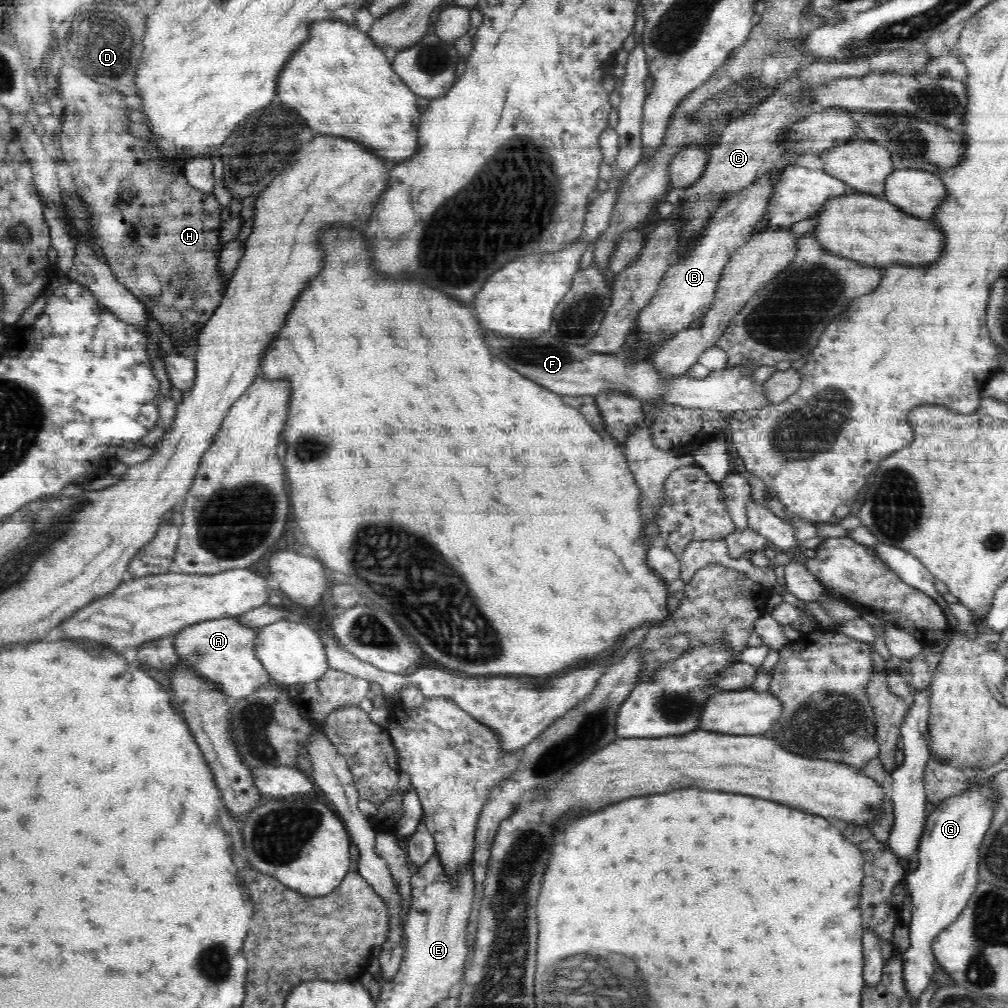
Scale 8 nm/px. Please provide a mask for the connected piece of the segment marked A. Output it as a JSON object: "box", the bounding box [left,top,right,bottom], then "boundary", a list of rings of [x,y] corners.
{"box":[174,616,269,700],"boundary":[[[234,616],[218,618],[214,620],[205,620],[198,624],[192,624],[183,628],[176,633],[174,646],[178,653],[179,659],[186,665],[190,665],[200,677],[216,684],[222,694],[226,695],[229,700],[246,698],[254,694],[263,684],[268,683],[269,672],[263,667],[260,659],[256,657],[254,651],[255,629],[248,627],[238,621]]]}

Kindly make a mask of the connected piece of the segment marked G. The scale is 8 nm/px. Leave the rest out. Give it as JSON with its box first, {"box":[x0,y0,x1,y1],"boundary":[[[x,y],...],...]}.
{"box":[900,786,997,1005],"boundary":[[[976,786],[968,794],[959,793],[958,796],[947,797],[940,804],[940,808],[928,818],[928,822],[923,825],[922,836],[920,836],[917,850],[917,867],[912,874],[907,873],[906,892],[912,896],[910,930],[910,948],[900,953],[900,960],[904,966],[905,989],[910,996],[912,1005],[925,992],[926,988],[932,984],[932,978],[936,972],[937,963],[935,962],[932,946],[935,937],[944,928],[948,928],[966,908],[970,897],[974,894],[979,883],[979,859],[982,841],[985,838],[986,831],[989,830],[991,820],[993,819],[993,808],[997,806],[996,798],[992,792],[984,786],[978,790]]]}

